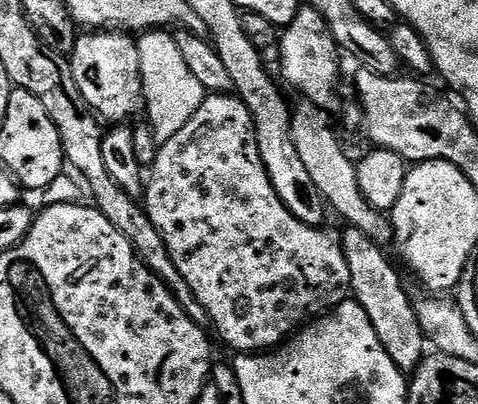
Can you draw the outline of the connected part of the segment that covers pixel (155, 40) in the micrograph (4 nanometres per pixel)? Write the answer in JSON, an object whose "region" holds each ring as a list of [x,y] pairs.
{"region":[[[149,30],[137,40],[137,49],[139,50],[139,62],[141,63],[141,91],[143,93],[143,108],[149,116],[147,123],[153,127],[153,133],[158,141],[164,142],[187,122],[199,110],[199,106],[207,95],[205,88],[199,86],[195,79],[195,74],[183,62],[183,57],[179,54],[179,46],[175,46],[172,35],[165,30]]]}

